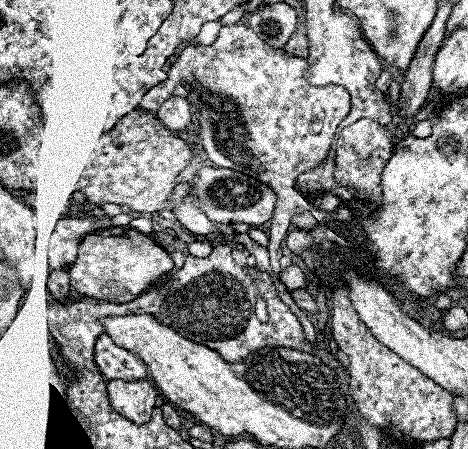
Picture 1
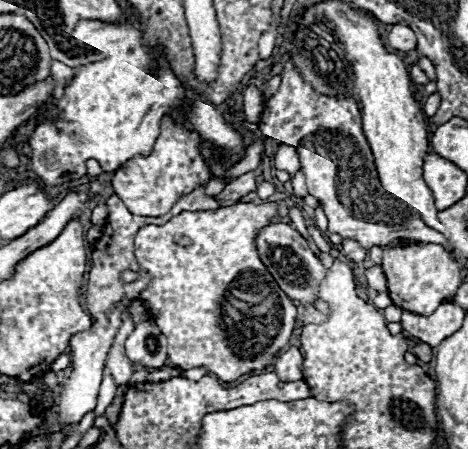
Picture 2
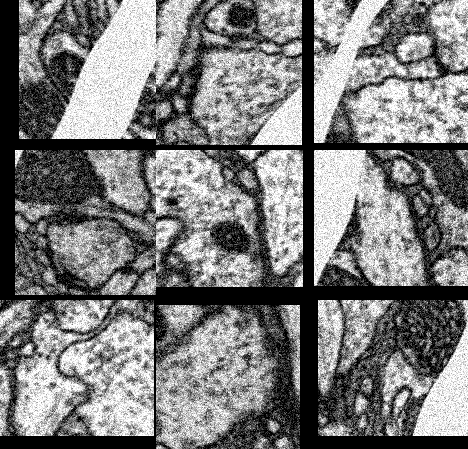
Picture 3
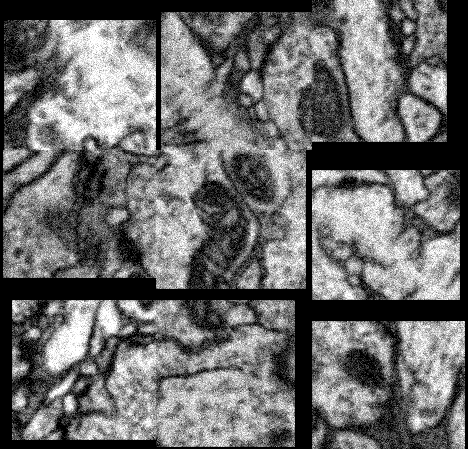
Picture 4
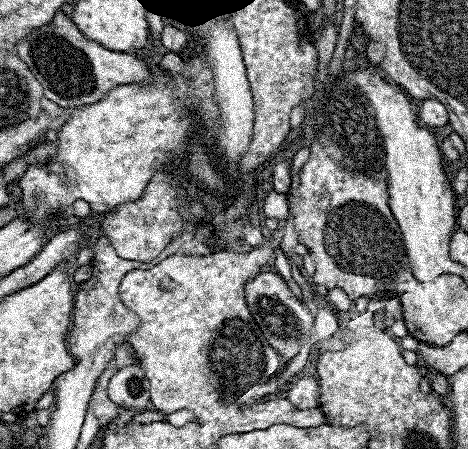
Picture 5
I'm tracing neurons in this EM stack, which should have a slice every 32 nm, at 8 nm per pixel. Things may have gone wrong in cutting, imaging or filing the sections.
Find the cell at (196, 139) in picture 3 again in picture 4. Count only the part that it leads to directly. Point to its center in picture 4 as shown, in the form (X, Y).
(97, 399)

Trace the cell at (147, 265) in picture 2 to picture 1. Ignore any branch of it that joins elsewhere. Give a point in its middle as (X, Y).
(252, 102)

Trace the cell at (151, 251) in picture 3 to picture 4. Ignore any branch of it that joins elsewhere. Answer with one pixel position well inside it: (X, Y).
(409, 240)

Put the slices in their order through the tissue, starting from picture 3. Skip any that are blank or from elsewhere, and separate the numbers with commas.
3, 1, 5, 2, 4

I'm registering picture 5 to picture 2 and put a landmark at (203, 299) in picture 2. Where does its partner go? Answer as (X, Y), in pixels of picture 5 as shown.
(188, 345)

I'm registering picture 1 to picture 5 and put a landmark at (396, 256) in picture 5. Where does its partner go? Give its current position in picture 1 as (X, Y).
(177, 316)

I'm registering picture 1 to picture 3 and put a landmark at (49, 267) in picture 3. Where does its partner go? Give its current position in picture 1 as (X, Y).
(148, 231)

